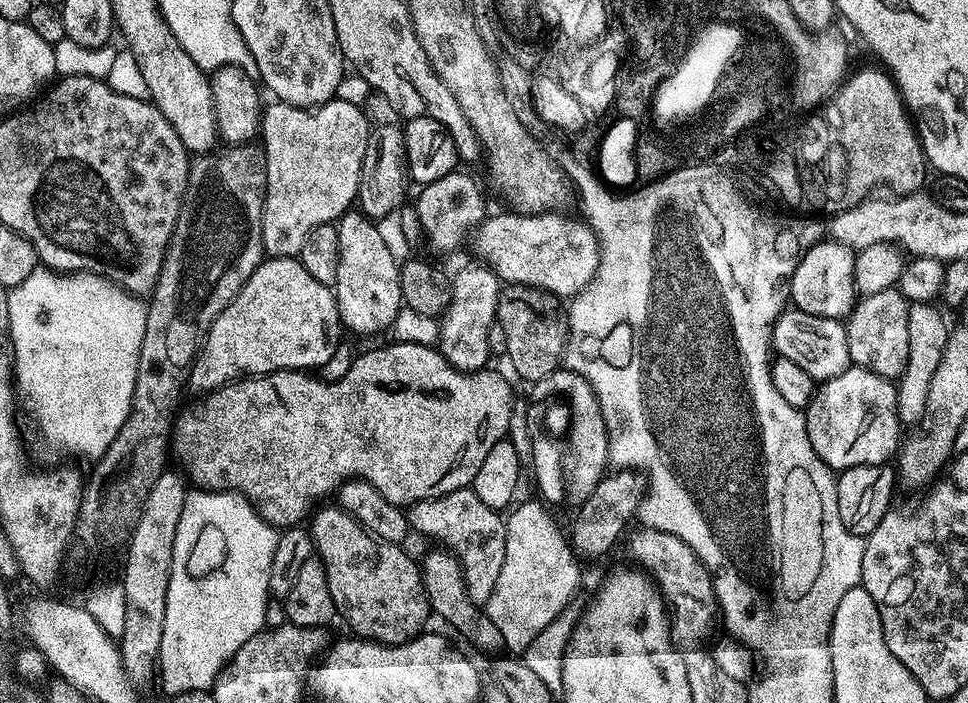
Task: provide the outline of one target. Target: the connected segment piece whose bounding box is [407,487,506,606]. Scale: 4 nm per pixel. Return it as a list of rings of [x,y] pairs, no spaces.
[[[471,487],[459,488],[445,496],[423,500],[411,505],[407,509],[408,523],[414,531],[421,532],[433,541],[441,540],[443,547],[457,556],[463,566],[464,577],[467,582],[468,594],[475,604],[485,605],[494,594],[494,585],[498,583],[498,570],[502,570],[502,558],[506,558],[506,520],[497,509],[486,506],[478,494],[472,492]]]

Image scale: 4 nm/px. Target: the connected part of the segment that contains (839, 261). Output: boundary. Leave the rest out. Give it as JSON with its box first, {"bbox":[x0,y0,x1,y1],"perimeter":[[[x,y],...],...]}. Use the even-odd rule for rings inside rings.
{"bbox":[790,242,858,320],"perimeter":[[[817,242],[803,253],[800,261],[796,264],[794,274],[790,278],[790,288],[792,284],[792,296],[790,292],[790,300],[792,300],[797,309],[806,314],[814,314],[815,316],[825,316],[831,320],[840,320],[847,318],[852,313],[853,307],[858,299],[858,293],[855,284],[855,262],[856,257],[853,249],[847,248],[844,244],[835,242]]]}

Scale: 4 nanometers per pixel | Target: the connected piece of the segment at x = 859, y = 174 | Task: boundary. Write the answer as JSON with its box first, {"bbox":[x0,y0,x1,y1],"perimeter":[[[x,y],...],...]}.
{"bbox":[833,68,926,201],"perimeter":[[[868,68],[865,72],[852,72],[834,96],[837,109],[833,115],[842,126],[842,138],[851,160],[851,197],[860,201],[869,199],[879,184],[893,188],[896,194],[915,193],[924,180],[926,169],[924,149],[916,135],[914,121],[896,89],[896,81],[887,71],[879,71]]]}

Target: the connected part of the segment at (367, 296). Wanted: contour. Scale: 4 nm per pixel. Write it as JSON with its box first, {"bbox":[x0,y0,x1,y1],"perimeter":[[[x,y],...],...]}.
{"bbox":[334,210,402,336],"perimeter":[[[349,210],[336,224],[338,230],[338,278],[334,285],[340,323],[352,332],[368,336],[371,332],[391,329],[402,306],[400,264],[392,257],[377,225],[359,210]]]}

